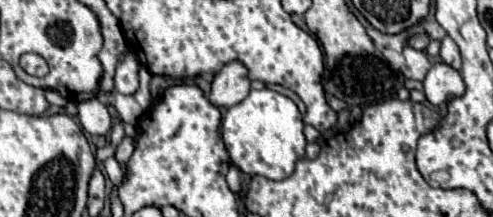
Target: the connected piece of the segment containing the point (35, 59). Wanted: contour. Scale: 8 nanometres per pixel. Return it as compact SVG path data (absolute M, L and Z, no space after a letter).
M35 53L22 55L19 65L30 75L44 77L49 72L46 61Z

